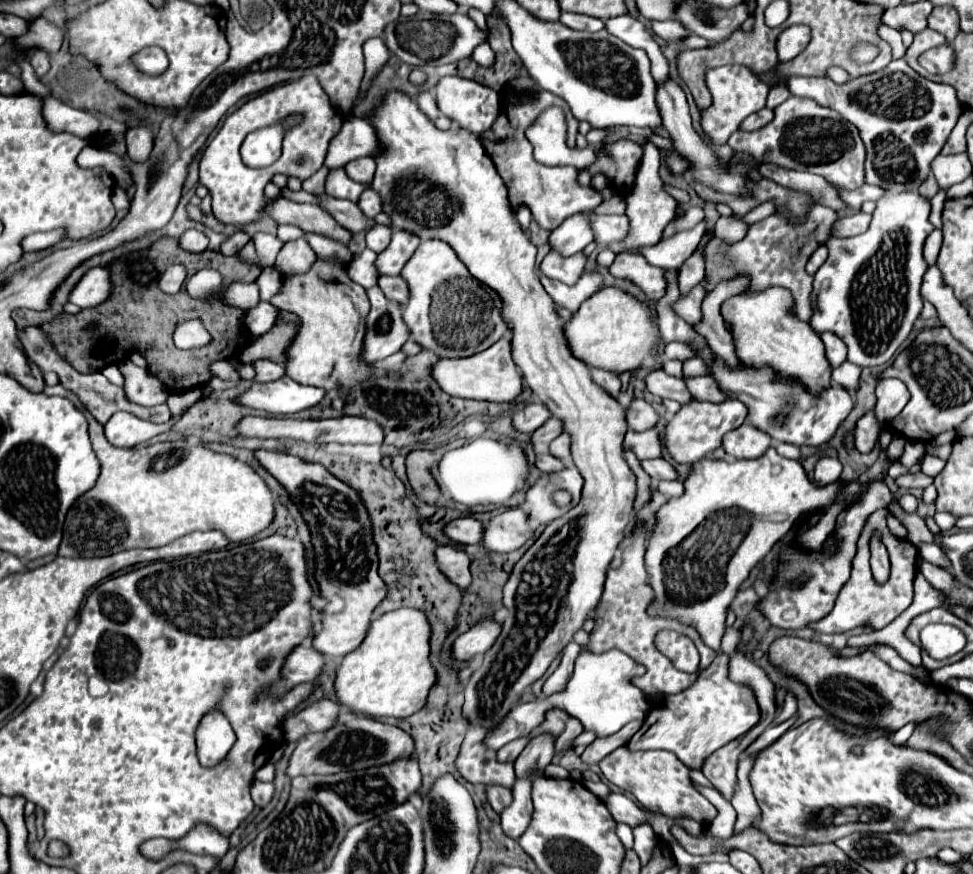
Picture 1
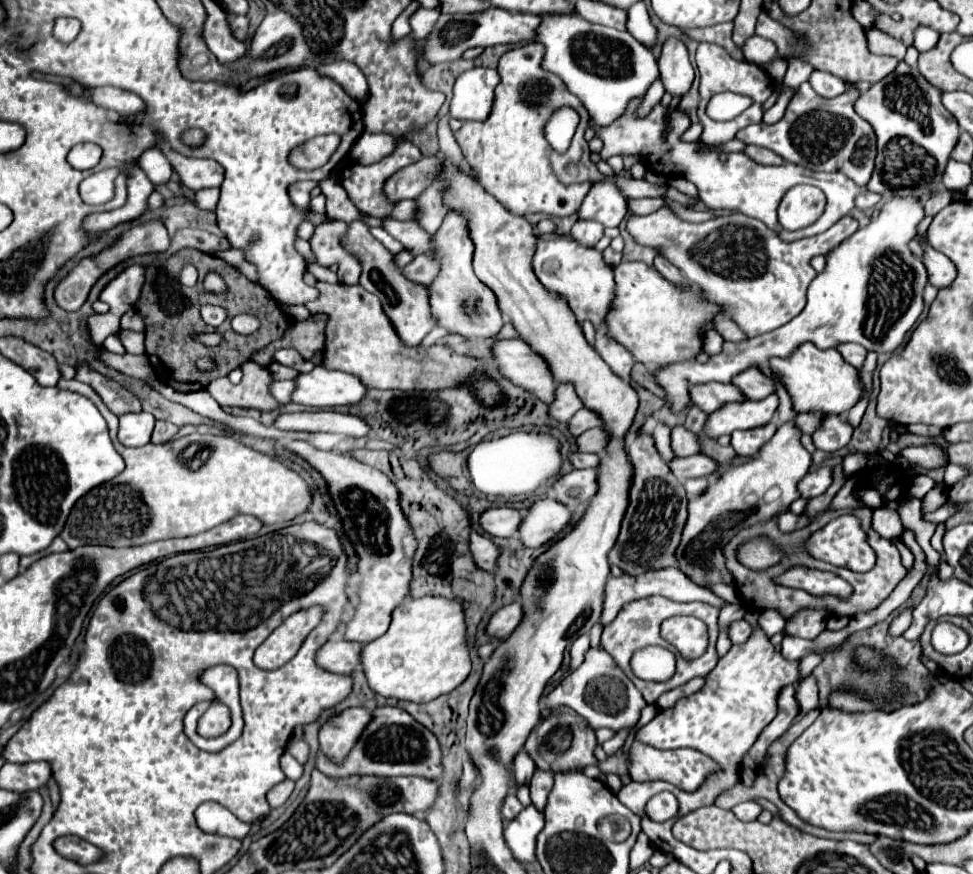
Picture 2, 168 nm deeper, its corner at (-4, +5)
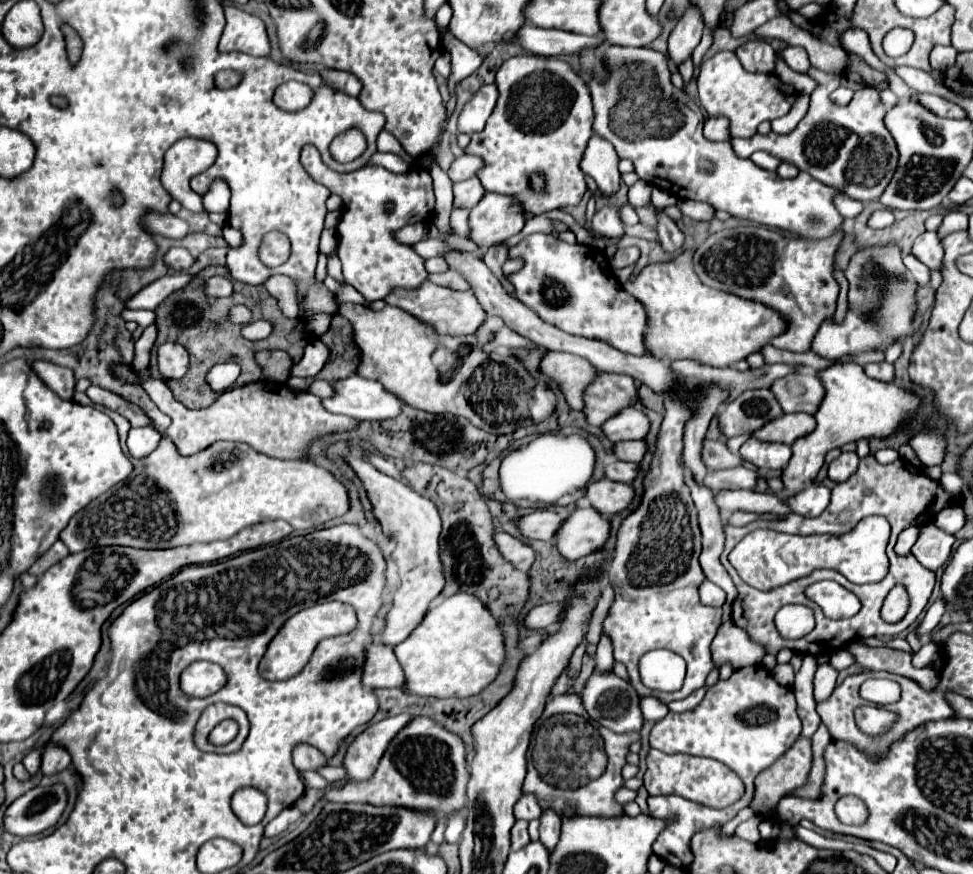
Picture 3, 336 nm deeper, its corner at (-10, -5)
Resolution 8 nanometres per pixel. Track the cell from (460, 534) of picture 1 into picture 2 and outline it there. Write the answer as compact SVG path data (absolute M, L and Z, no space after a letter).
M509 505L489 509L481 515L481 527L495 537L513 537L513 533L519 531L521 521L523 521L521 511Z

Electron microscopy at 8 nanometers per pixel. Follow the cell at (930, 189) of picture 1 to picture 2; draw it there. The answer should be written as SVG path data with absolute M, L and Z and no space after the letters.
M939 189L935 191L925 203L923 203L923 209L925 209L925 215L937 215L945 205L951 203L951 193L947 189Z

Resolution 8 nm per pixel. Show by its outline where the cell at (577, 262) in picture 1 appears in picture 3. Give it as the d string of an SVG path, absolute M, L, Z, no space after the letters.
M605 203L593 217L593 233L601 237L617 237L623 235L623 223L617 215L617 207L613 203Z

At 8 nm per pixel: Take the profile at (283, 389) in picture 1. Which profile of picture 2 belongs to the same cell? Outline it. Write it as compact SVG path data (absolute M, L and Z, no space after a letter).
M315 367L313 371L299 375L295 383L297 391L293 393L293 403L309 407L349 407L361 403L367 393L367 387L359 377L325 367Z

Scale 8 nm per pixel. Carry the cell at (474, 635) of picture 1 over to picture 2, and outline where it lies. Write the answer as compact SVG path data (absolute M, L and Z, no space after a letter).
M521 603L505 605L489 621L487 633L493 635L493 637L497 637L497 639L505 639L505 637L509 637L517 629L517 625L521 623L521 619L523 619L523 605Z

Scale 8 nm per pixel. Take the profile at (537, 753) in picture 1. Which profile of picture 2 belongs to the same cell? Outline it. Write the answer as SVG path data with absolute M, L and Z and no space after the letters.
M537 769L529 789L531 789L531 801L533 801L535 809L539 809L541 813L543 813L543 809L547 805L547 797L549 797L551 787L553 787L553 773Z

